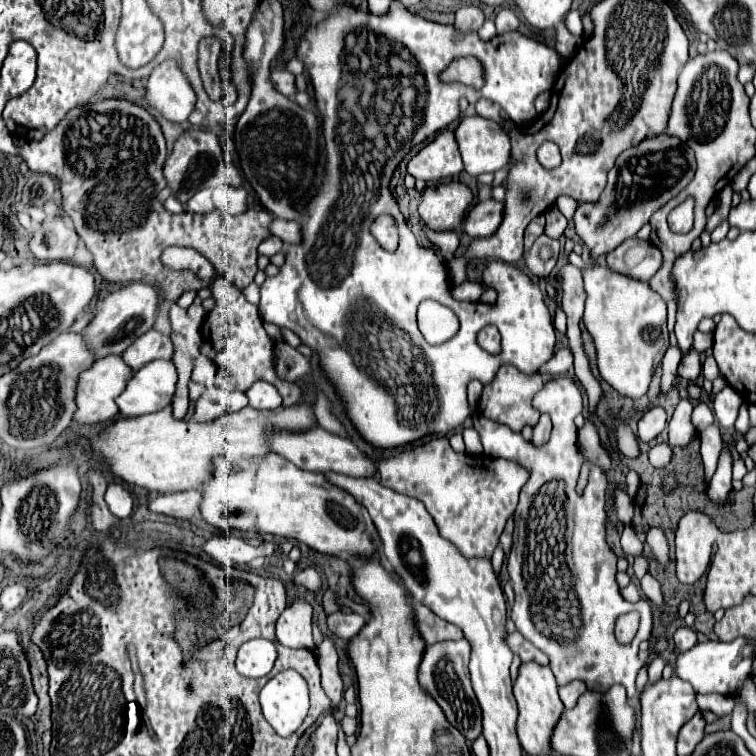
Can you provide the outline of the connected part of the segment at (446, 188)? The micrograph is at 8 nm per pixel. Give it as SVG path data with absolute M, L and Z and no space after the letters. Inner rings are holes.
M461 181L433 183L421 195L419 217L435 231L449 231L461 223L473 199L473 191Z

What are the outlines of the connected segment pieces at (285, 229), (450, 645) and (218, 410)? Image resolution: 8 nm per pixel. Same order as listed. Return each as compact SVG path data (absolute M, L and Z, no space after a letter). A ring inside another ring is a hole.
M275 219L275 223L271 223L271 233L277 235L279 239L283 239L285 243L291 243L291 245L303 243L301 229L303 229L301 221L283 221L283 219Z
M467 639L461 641L441 641L435 645L427 645L421 667L419 667L419 683L421 687L439 703L447 721L461 731L467 741L475 741L481 735L481 707L475 699L471 679L469 679L469 655L471 645ZM439 671L439 675L437 675ZM439 691L439 695L437 695Z
M211 387L195 403L193 421L207 423L207 421L219 419L219 417L223 417L227 413L227 407L229 407L229 395L227 395L227 391Z

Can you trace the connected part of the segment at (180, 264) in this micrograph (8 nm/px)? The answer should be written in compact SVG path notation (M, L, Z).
M167 247L163 253L163 261L171 269L191 269L195 271L201 279L209 279L215 275L213 265L195 249L185 249L185 247Z

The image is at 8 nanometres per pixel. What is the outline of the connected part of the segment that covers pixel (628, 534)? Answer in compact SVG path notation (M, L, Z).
M632 524L625 525L620 543L623 551L633 557L643 552L643 543L638 539Z

